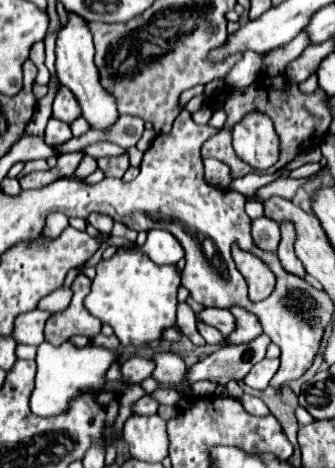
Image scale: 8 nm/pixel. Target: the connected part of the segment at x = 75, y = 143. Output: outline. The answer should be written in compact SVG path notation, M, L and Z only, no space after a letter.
M120 116L120 120L112 126L112 130L108 130L108 132L90 130L88 134L84 134L80 138L72 138L66 144L58 146L58 150L62 150L62 152L78 152L78 150L82 150L88 144L102 142L102 140L118 144L118 146L124 146L124 148L132 148L140 140L142 132L144 132L144 122L140 118Z

